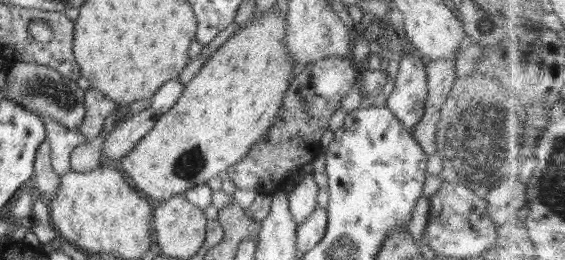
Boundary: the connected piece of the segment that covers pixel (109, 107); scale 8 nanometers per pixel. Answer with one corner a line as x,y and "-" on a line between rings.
91,87
84,91
84,119
78,126
84,141
95,138
102,131
105,118
116,110
117,103
107,98
99,89

